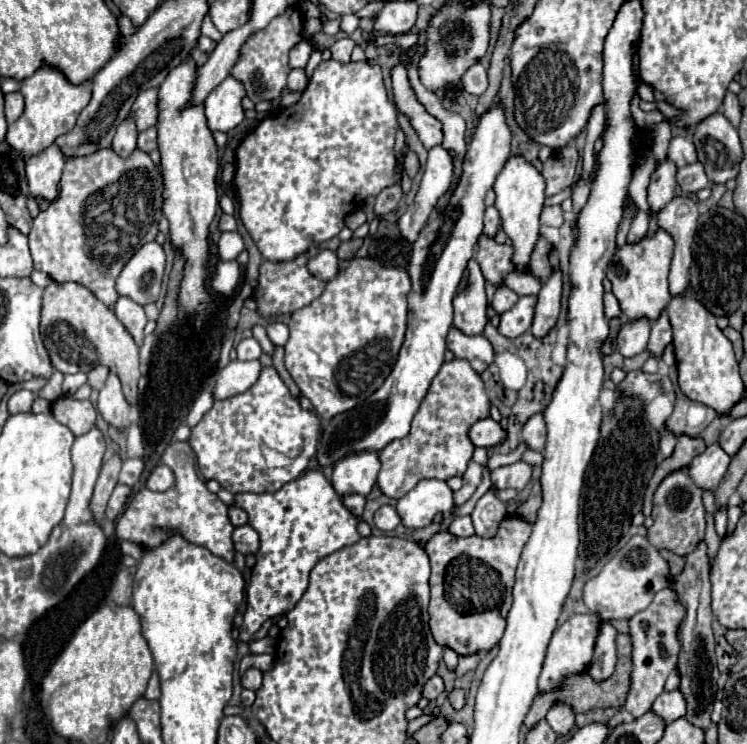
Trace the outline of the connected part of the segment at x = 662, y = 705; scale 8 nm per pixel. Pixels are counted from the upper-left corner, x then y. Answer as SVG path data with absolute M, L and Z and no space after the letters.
M679 690L663 692L653 702L653 712L659 714L667 724L677 720L677 718L683 718L685 716L685 698L681 696Z

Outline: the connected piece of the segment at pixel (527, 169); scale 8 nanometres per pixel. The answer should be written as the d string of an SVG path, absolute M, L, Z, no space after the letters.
M513 156L507 160L505 168L499 172L493 190L497 194L495 208L499 210L501 220L503 220L501 226L515 248L513 258L511 258L513 268L515 268L515 272L525 272L529 268L529 260L531 260L533 248L539 238L539 216L541 216L543 202L545 202L545 180L521 156Z

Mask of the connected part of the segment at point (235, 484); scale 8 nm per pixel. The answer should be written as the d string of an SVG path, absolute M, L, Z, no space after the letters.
M263 368L257 382L243 394L237 394L229 400L213 402L213 408L201 418L201 422L191 428L189 444L197 456L197 470L205 480L217 480L221 488L239 494L239 492L277 492L289 480L295 480L309 464L317 452L321 418L303 410L297 398L291 396L289 388L279 378L277 370Z

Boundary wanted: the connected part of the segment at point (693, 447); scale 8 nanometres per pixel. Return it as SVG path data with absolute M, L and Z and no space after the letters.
M679 436L677 440L677 446L675 446L675 452L671 458L663 460L661 466L655 470L653 478L649 480L647 485L647 492L645 492L643 502L643 514L647 518L647 524L649 524L649 516L651 516L651 500L653 500L653 494L657 490L657 486L661 484L661 480L685 466L691 464L691 460L695 456L699 456L701 452L705 452L705 442L701 438L689 438L689 436Z

